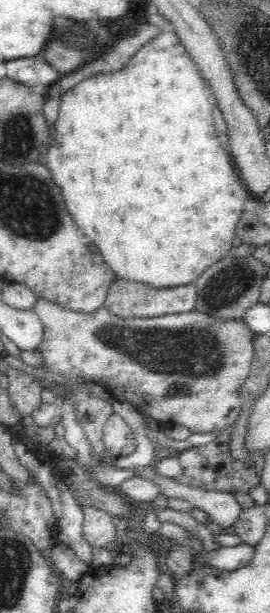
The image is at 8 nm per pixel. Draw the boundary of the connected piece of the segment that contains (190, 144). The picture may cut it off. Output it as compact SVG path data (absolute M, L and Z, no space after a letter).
M161 31L157 36L155 36L155 38L151 39L151 42L145 44L145 46L141 46L140 50L134 56L131 56L131 59L127 62L127 65L124 65L123 69L108 74L100 73L96 76L91 76L90 78L79 82L79 84L77 84L74 88L60 93L59 99L61 103L59 108L59 117L54 124L56 134L54 135L53 140L51 140L47 145L43 160L47 160L49 175L52 177L54 183L57 182L56 186L61 190L62 196L65 198L63 201L67 204L67 208L69 208L69 212L71 212L71 216L73 216L72 219L75 221L75 224L78 226L79 230L81 230L81 233L85 237L86 241L90 242L91 245L103 255L104 261L111 267L111 270L113 270L114 274L119 278L136 280L137 282L146 282L151 286L156 286L157 288L183 286L193 282L195 278L203 272L203 270L209 268L211 264L225 257L227 252L229 252L232 248L231 243L233 241L233 237L235 236L235 228L237 224L239 224L239 217L241 216L241 212L243 212L243 204L245 204L245 201L247 201L250 196L245 184L243 184L236 173L236 168L234 167L230 153L221 146L221 143L219 143L216 128L214 127L213 102L210 100L206 90L207 87L200 76L200 72L196 68L196 65L192 62L186 48L180 43L177 33L167 33Z

